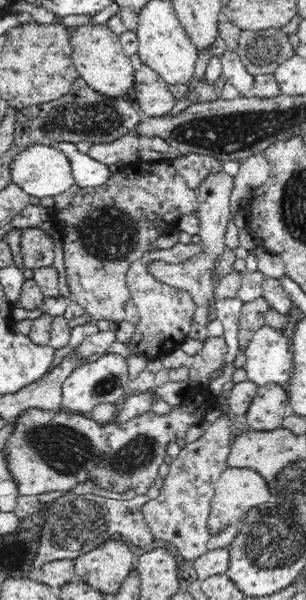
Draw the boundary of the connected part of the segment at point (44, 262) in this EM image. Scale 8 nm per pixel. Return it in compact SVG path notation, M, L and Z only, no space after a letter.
M39 227L25 228L21 233L20 246L25 268L35 271L53 266L53 240L45 230Z

